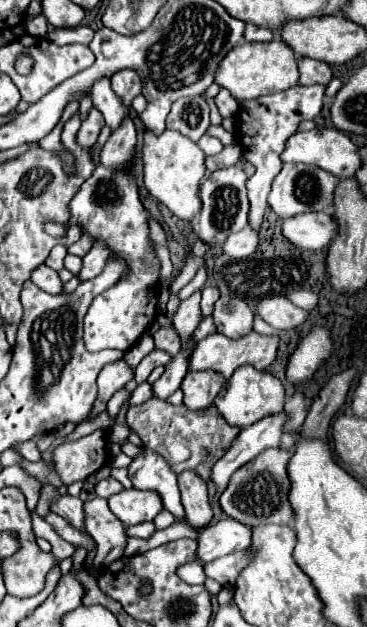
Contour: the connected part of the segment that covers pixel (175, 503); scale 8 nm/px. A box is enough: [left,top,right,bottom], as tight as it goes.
[128,448,184,520]

